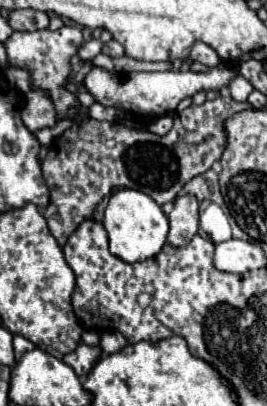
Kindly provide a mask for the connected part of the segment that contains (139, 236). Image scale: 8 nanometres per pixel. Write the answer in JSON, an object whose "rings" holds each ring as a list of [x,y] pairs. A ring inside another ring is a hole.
{"rings":[[[119,189],[111,195],[109,205],[105,209],[103,225],[109,235],[111,253],[123,259],[125,263],[139,263],[151,259],[167,243],[167,231],[169,231],[167,215],[149,195],[135,189]]]}

